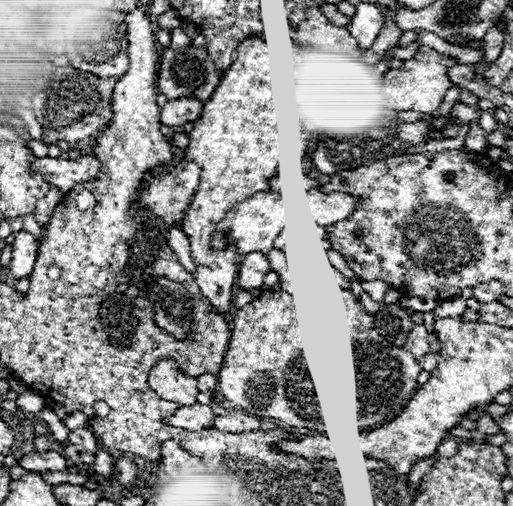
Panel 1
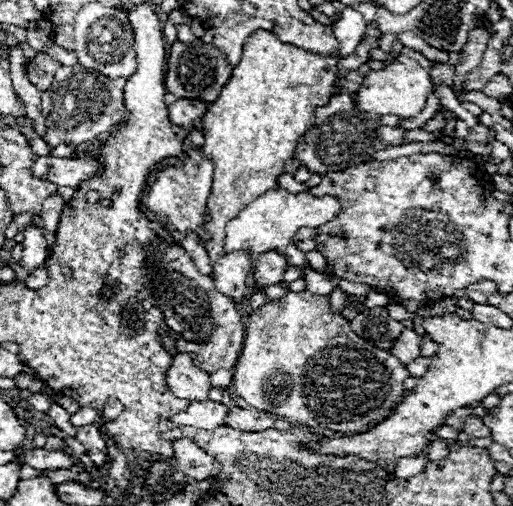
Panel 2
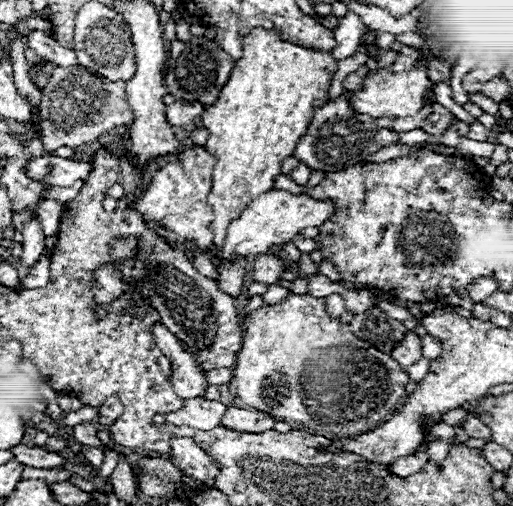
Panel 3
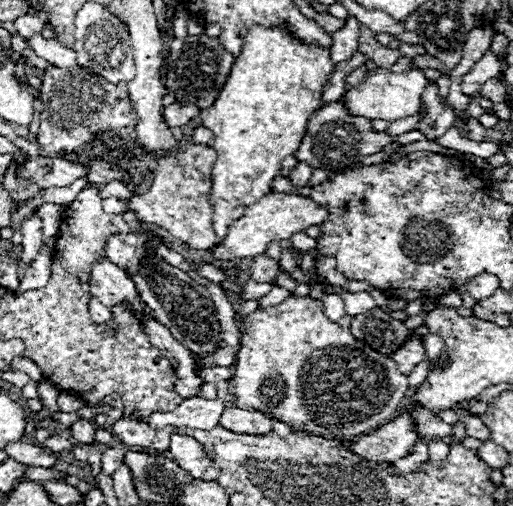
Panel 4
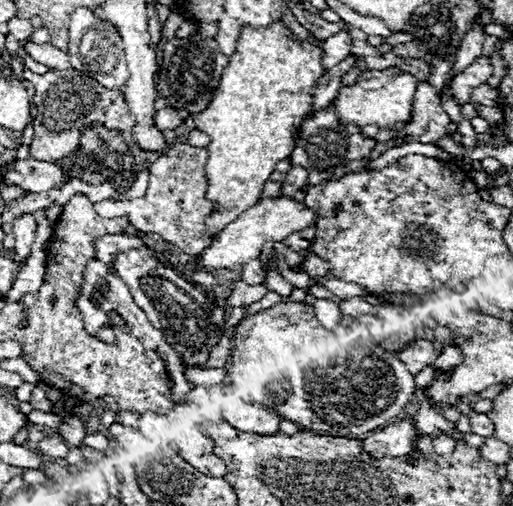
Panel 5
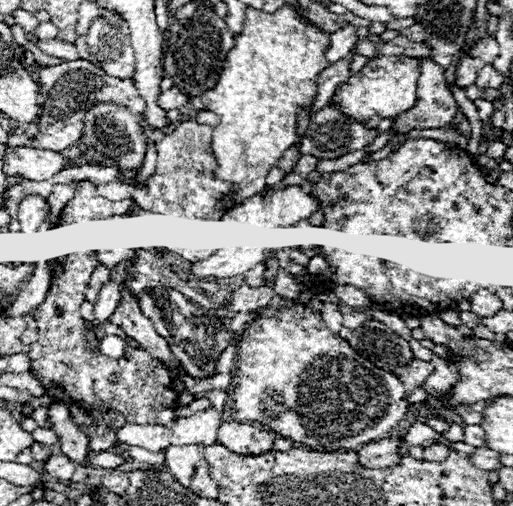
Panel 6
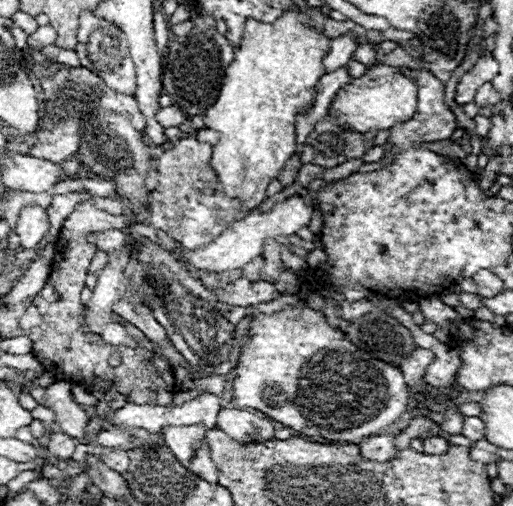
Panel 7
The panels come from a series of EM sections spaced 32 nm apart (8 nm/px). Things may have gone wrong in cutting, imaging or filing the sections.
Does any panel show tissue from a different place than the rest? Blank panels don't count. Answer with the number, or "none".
none

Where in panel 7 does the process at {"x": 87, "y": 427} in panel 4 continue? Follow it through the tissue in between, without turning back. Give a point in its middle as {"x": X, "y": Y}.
{"x": 70, "y": 416}

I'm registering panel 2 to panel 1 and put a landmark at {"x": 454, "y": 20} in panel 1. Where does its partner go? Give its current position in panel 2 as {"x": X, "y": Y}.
{"x": 437, "y": 22}

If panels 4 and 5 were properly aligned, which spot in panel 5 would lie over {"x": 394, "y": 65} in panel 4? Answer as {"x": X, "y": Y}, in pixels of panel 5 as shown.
{"x": 387, "y": 68}

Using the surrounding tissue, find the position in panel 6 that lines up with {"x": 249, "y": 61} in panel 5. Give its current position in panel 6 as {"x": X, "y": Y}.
{"x": 256, "y": 46}

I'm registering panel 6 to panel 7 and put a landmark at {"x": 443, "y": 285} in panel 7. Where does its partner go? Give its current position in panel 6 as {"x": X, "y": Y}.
{"x": 443, "y": 303}

